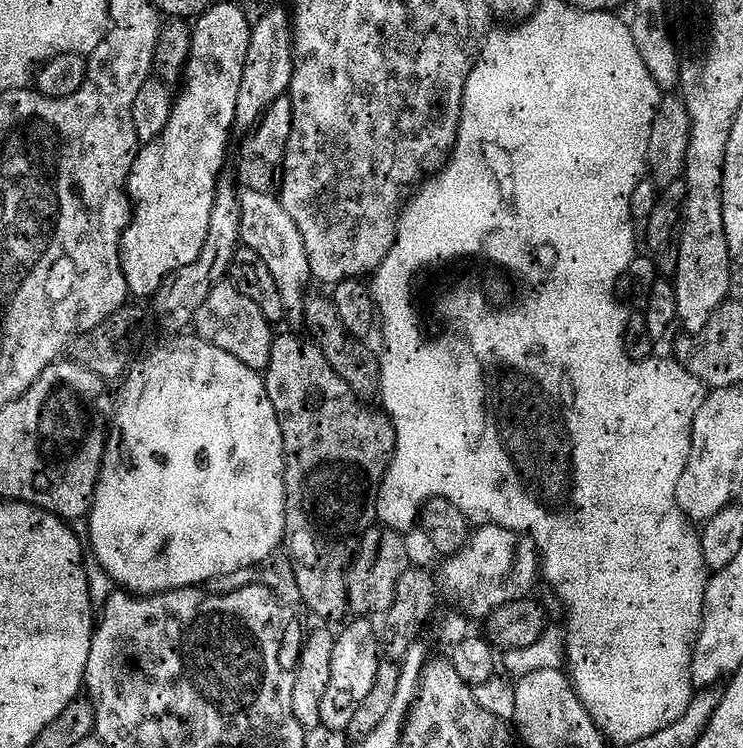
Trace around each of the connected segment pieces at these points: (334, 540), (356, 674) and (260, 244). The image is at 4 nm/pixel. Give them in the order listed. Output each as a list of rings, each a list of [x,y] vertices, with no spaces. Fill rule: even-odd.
[[[277,335],[272,341],[270,362],[262,375],[264,377],[264,389],[274,406],[274,414],[278,418],[278,426],[284,439],[284,534],[286,537],[286,548],[288,544],[286,552],[292,562],[294,578],[298,582],[300,600],[310,611],[317,612],[320,616],[340,616],[344,611],[347,613],[350,608],[348,605],[350,565],[359,545],[360,537],[363,536],[365,530],[373,527],[376,520],[376,491],[380,485],[381,478],[384,477],[388,457],[396,446],[396,431],[392,429],[391,419],[383,411],[377,410],[375,412],[374,409],[368,408],[372,406],[369,406],[359,396],[353,394],[350,386],[346,386],[346,382],[342,382],[340,375],[330,366],[330,362],[326,362],[319,343],[309,340],[299,340],[296,336]]]
[[[352,618],[341,632],[335,633],[334,654],[330,654],[330,682],[326,682],[326,694],[322,694],[322,706],[318,706],[320,727],[344,732],[347,729],[358,702],[366,698],[370,686],[374,686],[376,668],[382,663],[378,651],[378,632],[372,629],[371,619]]]
[[[244,188],[240,192],[240,239],[243,247],[254,250],[270,270],[278,294],[282,294],[285,317],[290,321],[303,321],[306,293],[304,287],[312,280],[310,262],[306,258],[306,246],[302,246],[302,234],[294,226],[294,218],[286,214],[279,199],[271,192],[259,192]]]

